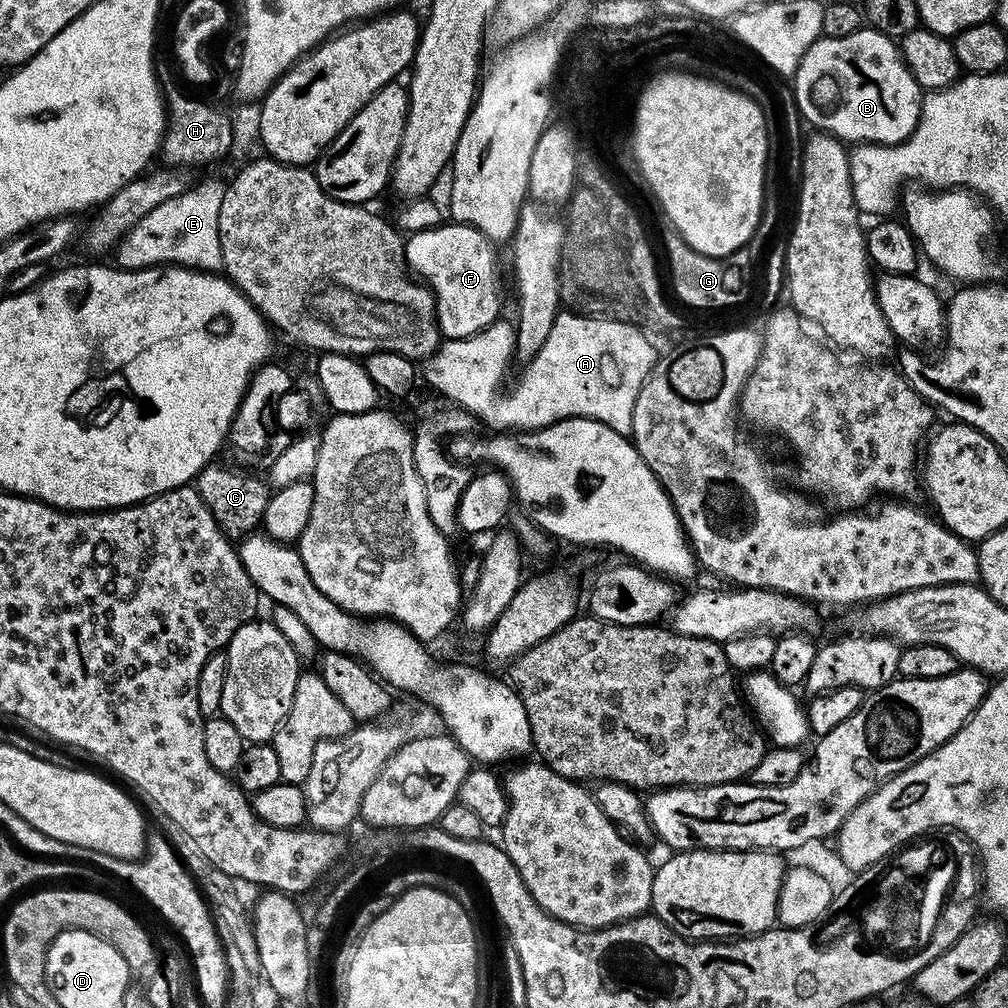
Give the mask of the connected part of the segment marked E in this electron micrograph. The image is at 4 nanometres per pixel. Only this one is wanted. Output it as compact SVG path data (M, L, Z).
M204 180L200 185L189 187L187 192L170 198L170 202L162 202L155 210L150 210L146 218L142 218L130 231L125 233L114 247L115 263L122 268L138 270L157 266L179 266L197 272L219 273L223 269L222 238L218 234L218 213L222 211L222 198L226 184L220 180Z

